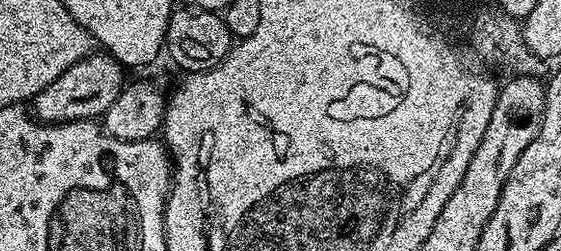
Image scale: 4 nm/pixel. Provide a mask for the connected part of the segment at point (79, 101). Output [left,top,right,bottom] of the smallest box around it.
[33,50,128,124]

